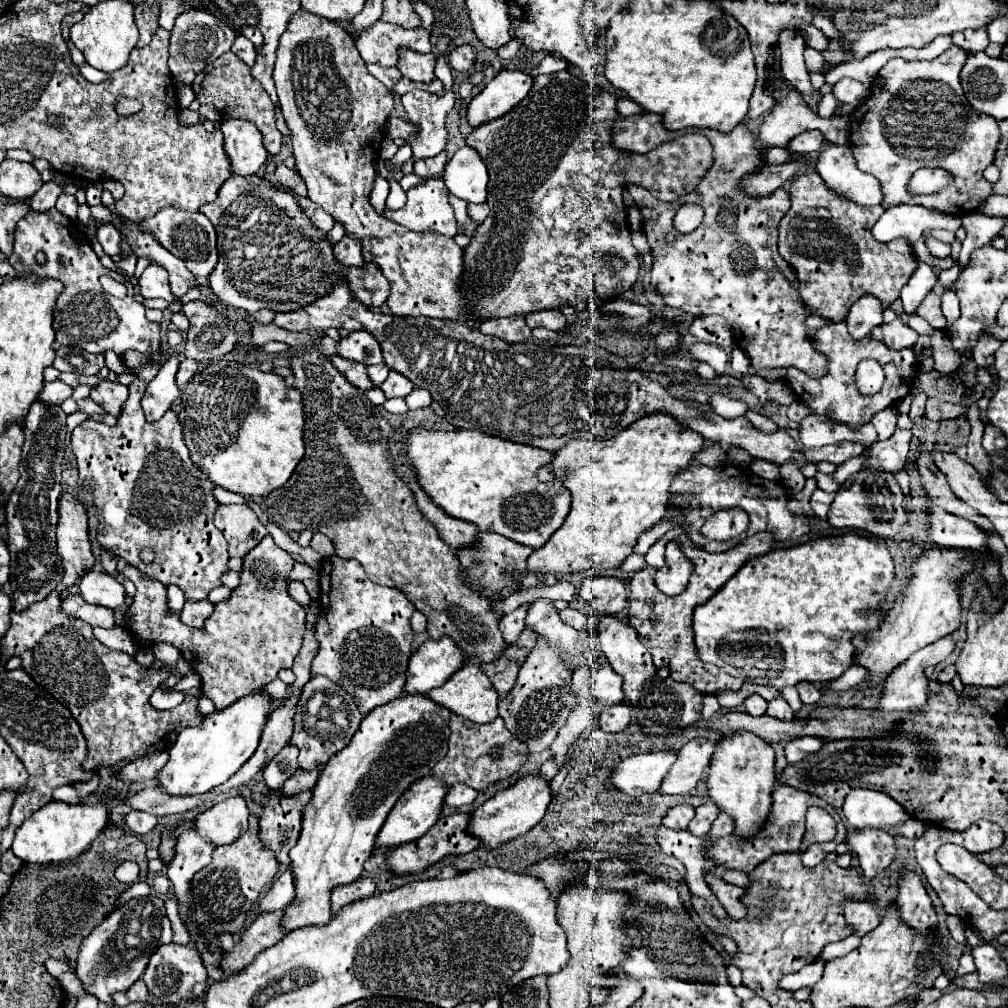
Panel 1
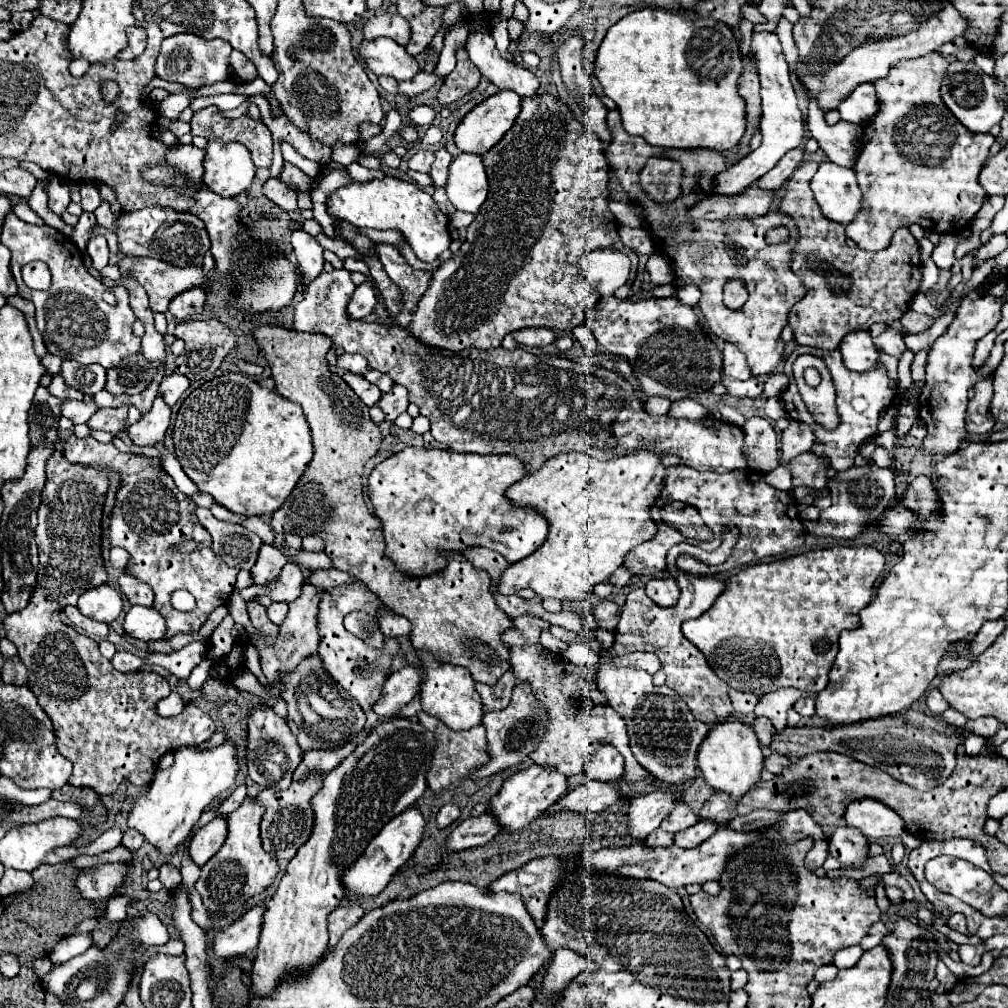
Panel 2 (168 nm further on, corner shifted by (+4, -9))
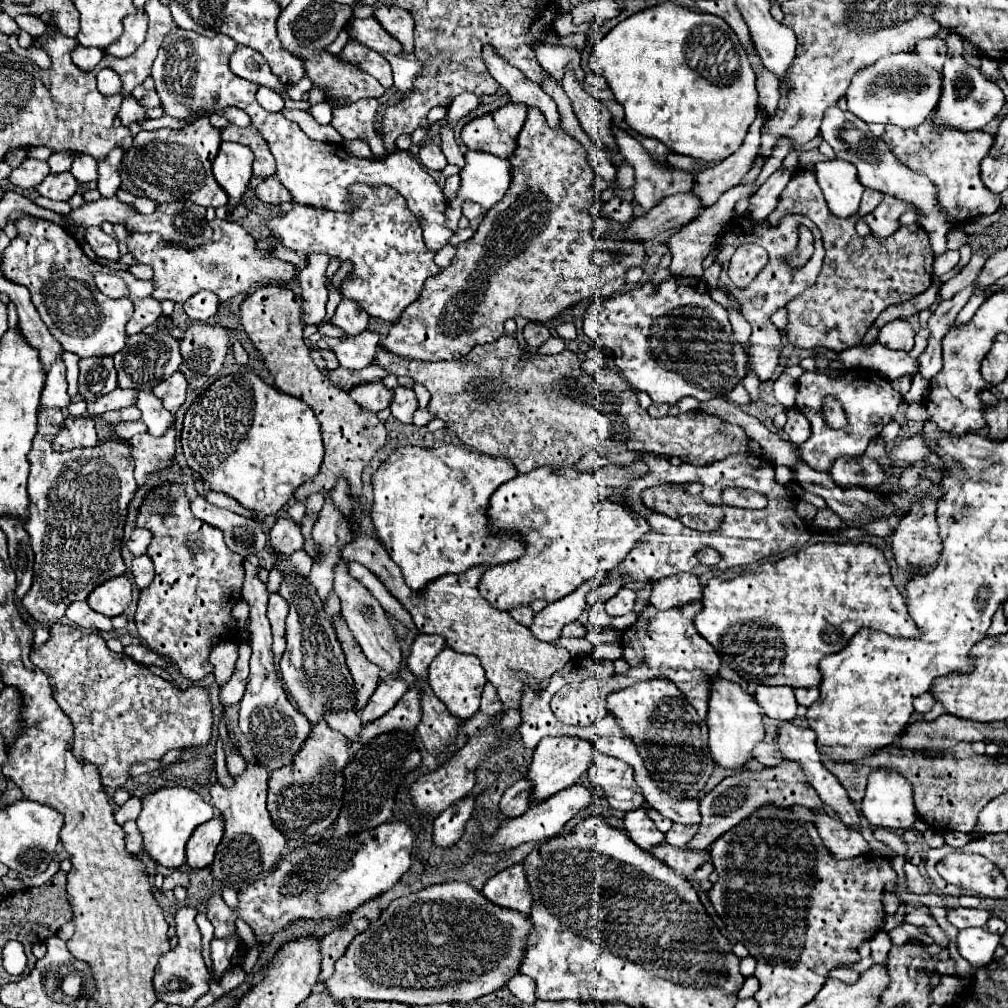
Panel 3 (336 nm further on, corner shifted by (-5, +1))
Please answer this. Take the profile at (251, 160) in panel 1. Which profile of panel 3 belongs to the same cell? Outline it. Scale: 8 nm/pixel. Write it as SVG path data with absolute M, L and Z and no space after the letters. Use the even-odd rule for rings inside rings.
M220 143L220 151L212 163L212 173L218 185L228 193L230 203L238 203L242 193L248 187L252 175L252 161L254 153L246 145L238 143Z

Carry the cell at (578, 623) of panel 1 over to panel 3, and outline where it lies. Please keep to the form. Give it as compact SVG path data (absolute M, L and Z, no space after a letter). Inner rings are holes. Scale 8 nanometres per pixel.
M572 621L570 625L564 625L562 637L586 637L586 629L582 627L580 621Z

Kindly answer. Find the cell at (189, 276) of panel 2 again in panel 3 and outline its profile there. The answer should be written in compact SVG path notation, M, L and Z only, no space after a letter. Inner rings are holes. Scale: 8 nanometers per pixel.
M214 219L210 221L210 227L214 229L214 237L210 239L210 243L198 249L186 249L184 245L166 243L162 241L162 237L158 237L158 233L130 235L128 251L136 257L138 263L150 265L154 269L154 299L184 303L194 293L210 289L220 297L220 301L226 301L242 291L248 291L252 283L270 283L274 279L288 281L294 277L292 263L258 255L254 247L254 237L248 235L238 223L228 219Z

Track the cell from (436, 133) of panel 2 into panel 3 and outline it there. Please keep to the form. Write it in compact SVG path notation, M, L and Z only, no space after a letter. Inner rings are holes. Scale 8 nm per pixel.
M462 93L462 95L458 95L458 97L452 101L452 105L450 105L444 121L454 123L454 121L462 119L464 115L468 115L472 109L476 109L478 105L480 105L480 99L478 99L476 95L472 95L472 93Z

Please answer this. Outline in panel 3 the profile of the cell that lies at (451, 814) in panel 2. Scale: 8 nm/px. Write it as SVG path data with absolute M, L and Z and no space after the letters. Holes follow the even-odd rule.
M464 797L464 801L458 801L450 805L446 811L442 811L434 819L434 843L440 847L454 845L454 841L462 837L464 823L468 821L472 809L474 809L474 799Z

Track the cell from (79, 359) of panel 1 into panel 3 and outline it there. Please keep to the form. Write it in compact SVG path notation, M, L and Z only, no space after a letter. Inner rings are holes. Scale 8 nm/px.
M86 357L80 359L80 395L86 401L94 401L100 395L114 391L116 385L116 369L112 357Z

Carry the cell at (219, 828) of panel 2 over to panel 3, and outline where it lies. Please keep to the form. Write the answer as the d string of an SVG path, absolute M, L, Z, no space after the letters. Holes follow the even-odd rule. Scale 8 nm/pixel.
M210 819L206 825L200 825L188 845L186 845L186 863L194 869L204 869L212 863L216 847L224 835L224 819Z

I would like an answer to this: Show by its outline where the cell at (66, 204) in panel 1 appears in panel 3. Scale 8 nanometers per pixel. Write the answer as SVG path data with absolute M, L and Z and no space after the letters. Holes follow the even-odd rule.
M70 171L64 173L50 173L38 187L36 191L42 197L56 199L56 201L70 201L70 197L76 193L78 181Z

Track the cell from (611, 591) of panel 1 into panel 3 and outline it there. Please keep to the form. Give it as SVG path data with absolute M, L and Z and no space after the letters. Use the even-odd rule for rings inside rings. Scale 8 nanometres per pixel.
M622 587L612 599L606 603L606 613L608 615L626 615L634 607L634 591L628 587Z

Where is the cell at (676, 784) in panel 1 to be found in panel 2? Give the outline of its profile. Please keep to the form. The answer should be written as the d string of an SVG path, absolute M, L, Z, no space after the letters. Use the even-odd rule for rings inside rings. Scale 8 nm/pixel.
M649 793L641 797L629 799L629 823L627 823L627 833L633 839L647 839L647 835L661 825L661 821L669 815L673 809L675 799L671 795L663 793Z

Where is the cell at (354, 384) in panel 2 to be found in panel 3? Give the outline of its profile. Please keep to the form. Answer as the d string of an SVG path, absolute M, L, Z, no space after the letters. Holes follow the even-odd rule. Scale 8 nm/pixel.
M362 383L350 389L350 395L354 397L354 401L358 401L358 405L378 413L380 409L388 407L392 401L392 391L388 387L384 387L382 383Z

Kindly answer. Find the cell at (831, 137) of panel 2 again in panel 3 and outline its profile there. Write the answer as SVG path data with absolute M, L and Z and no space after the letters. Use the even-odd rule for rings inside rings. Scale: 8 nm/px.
M838 107L826 109L824 121L820 127L820 135L824 137L824 141L830 143L830 147L834 149L838 159L844 159L844 161L850 161L852 165L856 165L858 179L862 179L864 187L894 193L896 197L902 197L904 201L910 201L912 205L916 205L918 207L918 223L922 225L922 229L926 229L926 233L932 241L932 251L936 255L942 255L946 251L946 235L950 229L954 229L954 223L946 221L946 217L942 213L938 213L936 189L934 189L932 181L928 181L928 177L910 173L910 169L906 169L902 163L898 163L896 157L890 153L888 145L878 141L878 137L874 137L870 133L868 125L862 119L854 117L850 111L842 111Z

